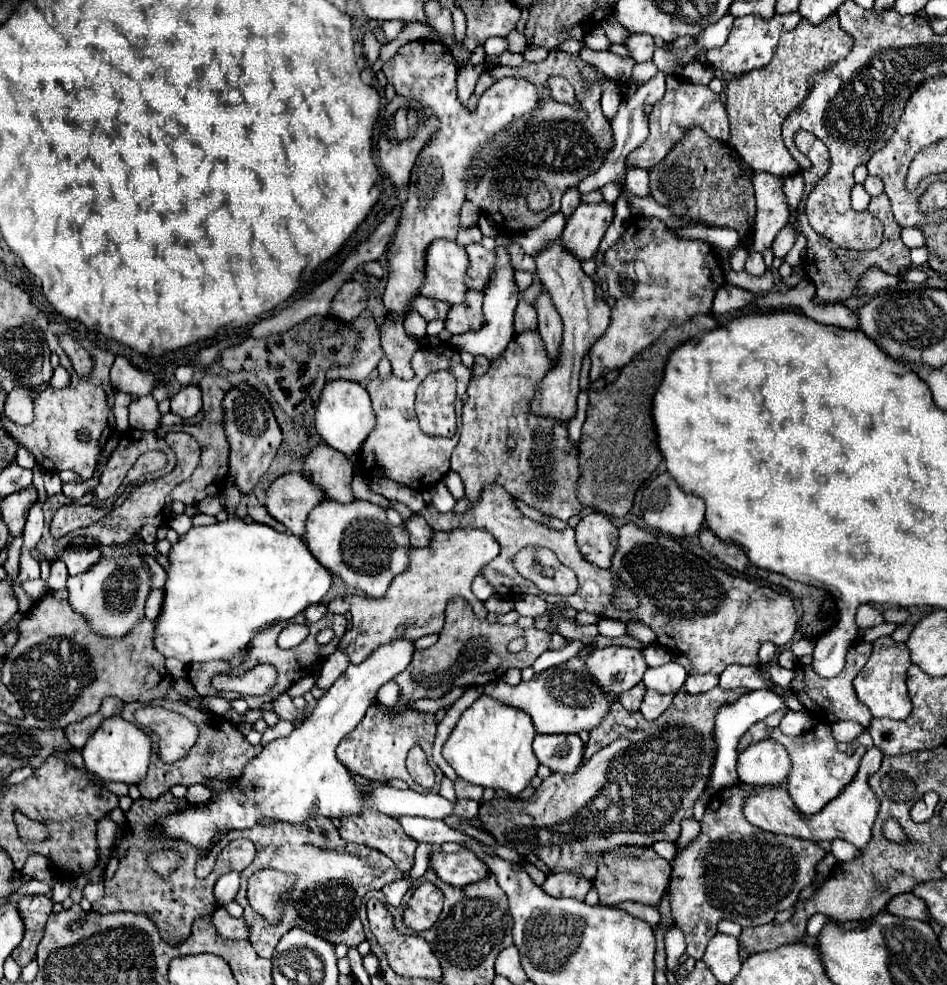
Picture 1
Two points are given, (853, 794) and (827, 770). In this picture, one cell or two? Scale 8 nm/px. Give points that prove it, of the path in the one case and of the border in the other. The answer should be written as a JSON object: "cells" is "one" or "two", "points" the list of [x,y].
{"cells":"two","points":[[785,784],[797,810],[802,815],[818,814],[833,798],[836,798],[841,793],[843,788],[847,787],[847,784],[851,783],[866,749]]}

